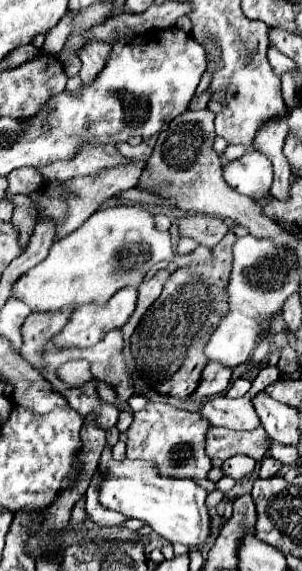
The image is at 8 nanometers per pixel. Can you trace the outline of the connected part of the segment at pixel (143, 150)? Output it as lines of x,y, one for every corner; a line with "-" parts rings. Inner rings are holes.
142,142
138,146
130,146
130,144
120,144
118,150
126,156
126,158
138,158
138,160
148,160
152,156
152,146
148,142

